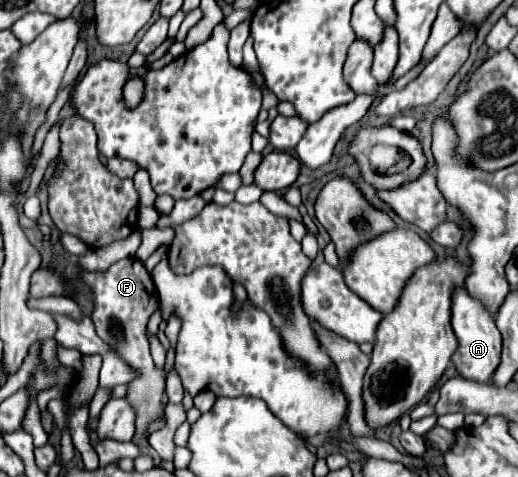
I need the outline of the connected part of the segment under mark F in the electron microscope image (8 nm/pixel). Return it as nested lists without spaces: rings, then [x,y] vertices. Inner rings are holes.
[[[124,258],[112,264],[106,272],[82,272],[80,280],[88,288],[92,302],[92,322],[96,334],[136,372],[136,378],[126,384],[126,400],[136,412],[136,434],[132,442],[142,454],[150,454],[148,426],[164,416],[162,398],[166,394],[166,372],[158,368],[150,356],[146,324],[158,306],[158,292],[154,288],[152,276],[146,272],[138,258]]]

